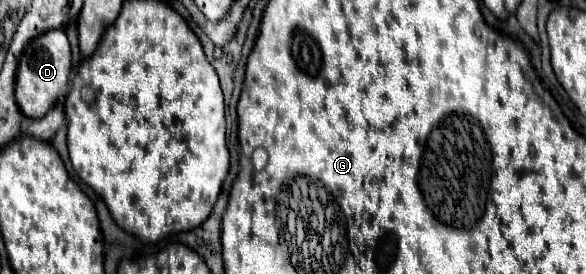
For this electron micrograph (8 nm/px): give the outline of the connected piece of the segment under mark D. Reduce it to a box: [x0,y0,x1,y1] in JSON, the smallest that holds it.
[16,29,72,119]

